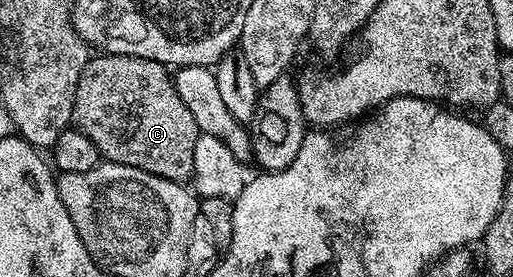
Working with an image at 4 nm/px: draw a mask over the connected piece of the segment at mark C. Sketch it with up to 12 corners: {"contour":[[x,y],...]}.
{"contour":[[92,55],[73,124],[178,184],[201,134],[166,64]]}

